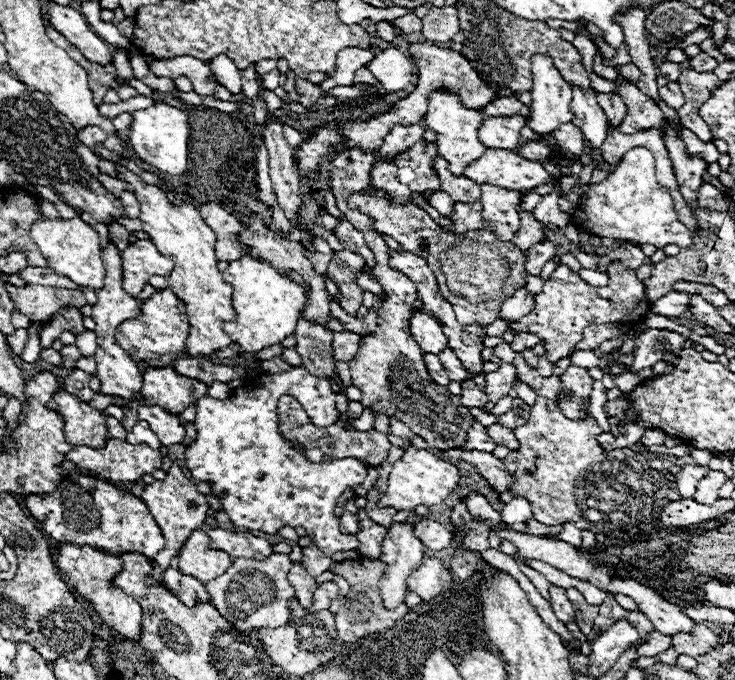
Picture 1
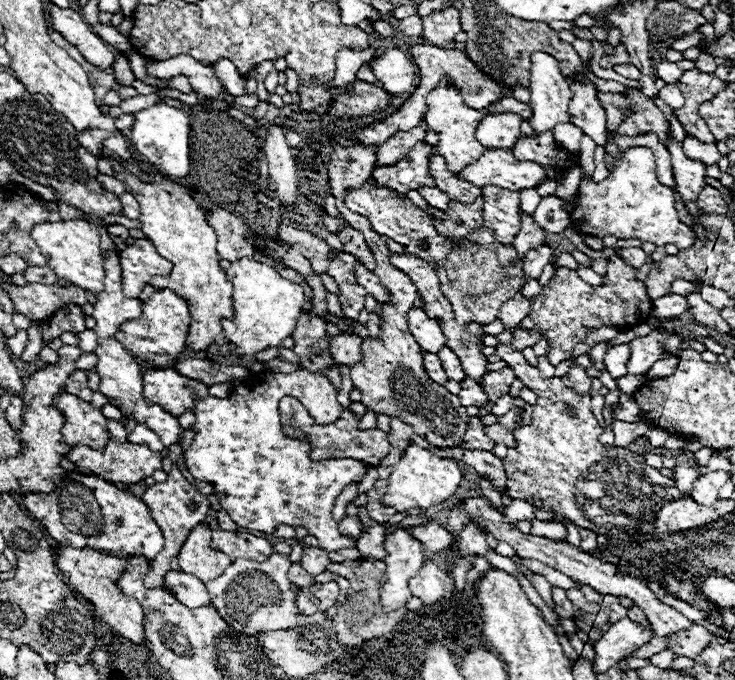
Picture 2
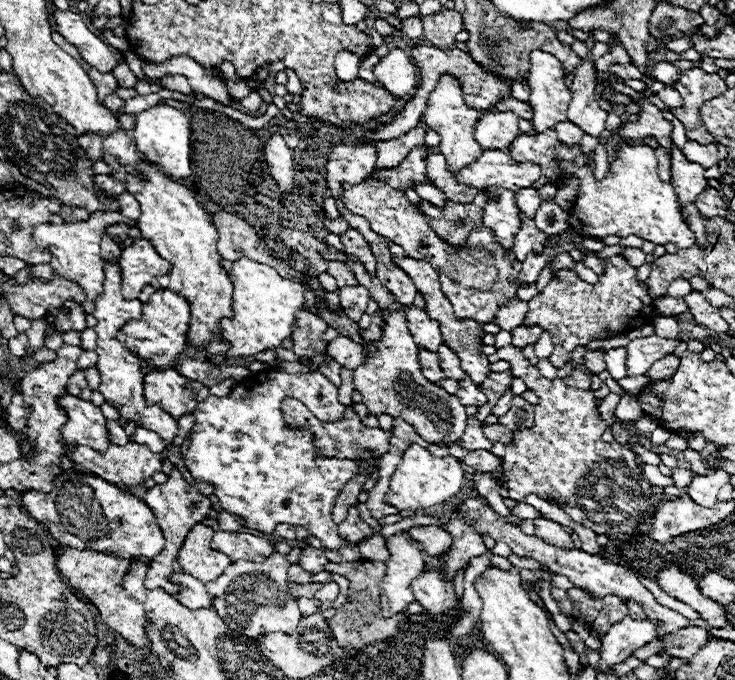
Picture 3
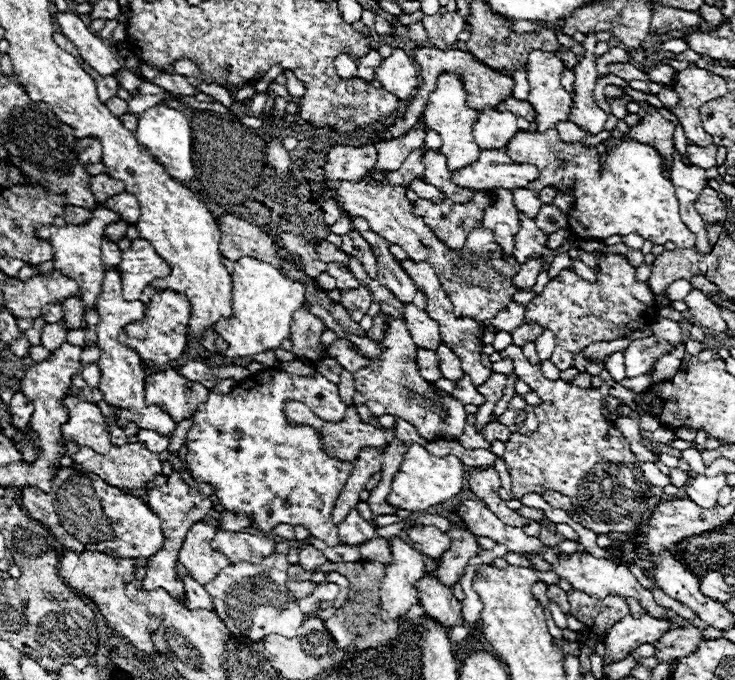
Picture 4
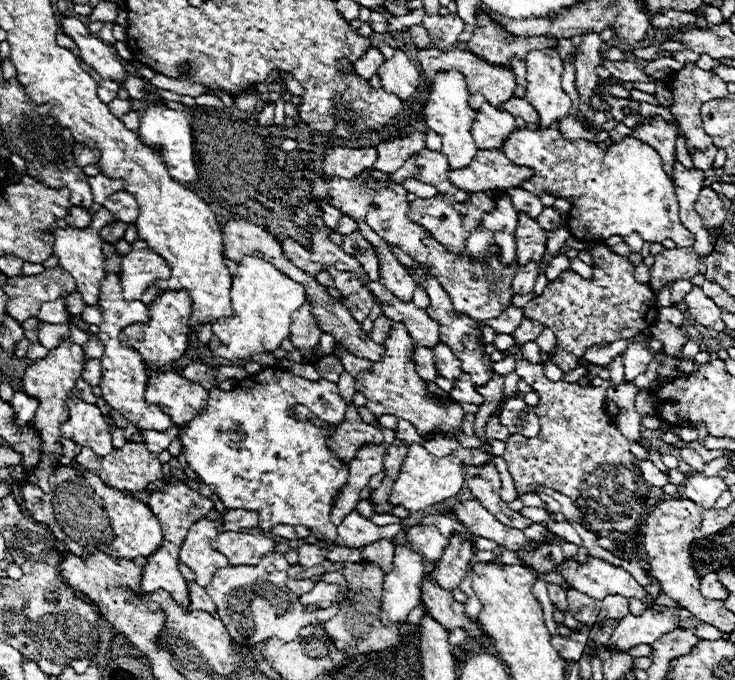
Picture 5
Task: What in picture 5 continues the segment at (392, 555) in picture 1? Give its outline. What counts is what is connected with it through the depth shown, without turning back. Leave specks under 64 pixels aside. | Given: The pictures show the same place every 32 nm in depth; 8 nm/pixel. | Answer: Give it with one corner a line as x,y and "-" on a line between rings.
394,544
394,568
382,582
382,612
384,624
406,620
408,612
420,606
420,580
426,576
424,562
410,546

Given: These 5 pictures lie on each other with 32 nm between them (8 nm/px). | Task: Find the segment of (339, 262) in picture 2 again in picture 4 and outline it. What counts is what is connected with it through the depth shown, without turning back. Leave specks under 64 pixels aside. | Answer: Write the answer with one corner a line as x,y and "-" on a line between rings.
328,264
328,270
326,270
332,278
336,278
336,286
340,290
344,288
358,288
360,282
354,278
354,274
348,270
348,268
338,268
338,264

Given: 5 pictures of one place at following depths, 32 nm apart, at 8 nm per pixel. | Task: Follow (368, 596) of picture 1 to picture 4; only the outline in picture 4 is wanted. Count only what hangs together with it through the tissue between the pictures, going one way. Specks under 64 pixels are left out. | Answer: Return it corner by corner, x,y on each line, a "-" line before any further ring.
328,562
324,564
322,572
338,572
348,578
350,582
350,594
340,612
336,612
334,618
326,620
326,628
336,640
338,648
344,648
348,652
366,650
366,648
378,648
382,644
390,644
390,640
398,634
398,620
380,620
378,616
370,614
370,608
380,608
380,578
384,576
386,566
380,562

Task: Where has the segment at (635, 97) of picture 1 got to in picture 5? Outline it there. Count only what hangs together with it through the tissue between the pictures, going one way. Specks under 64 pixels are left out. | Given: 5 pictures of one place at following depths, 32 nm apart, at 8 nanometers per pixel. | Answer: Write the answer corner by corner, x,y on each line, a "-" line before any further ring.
652,116
650,124
638,124
636,128
632,128
632,136
638,138
644,144
652,144
652,148
656,148
662,156
662,164
668,176
672,176
672,168
676,162
676,128
674,124
666,122
660,116

